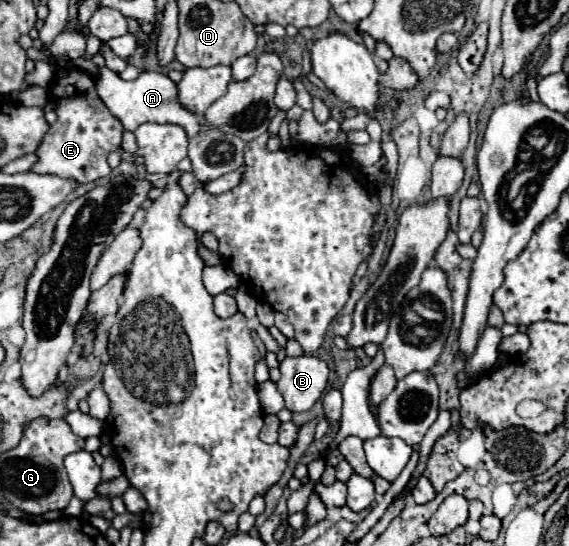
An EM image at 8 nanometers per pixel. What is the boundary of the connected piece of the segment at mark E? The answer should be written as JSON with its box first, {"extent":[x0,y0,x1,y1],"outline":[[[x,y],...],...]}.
{"extent":[31,69,123,183],"outline":[[[59,69],[55,81],[51,83],[51,95],[59,97],[57,99],[57,123],[53,123],[47,131],[47,137],[43,137],[39,149],[35,151],[39,157],[39,163],[31,167],[33,173],[55,173],[59,177],[69,177],[75,179],[79,183],[87,183],[87,181],[97,181],[105,175],[111,173],[111,167],[107,163],[107,155],[121,145],[121,135],[123,135],[123,127],[119,125],[119,121],[115,121],[115,117],[111,117],[109,109],[103,105],[103,101],[99,101],[97,89],[95,89],[97,81],[93,75],[89,75],[87,71],[79,71],[79,69]]]}

